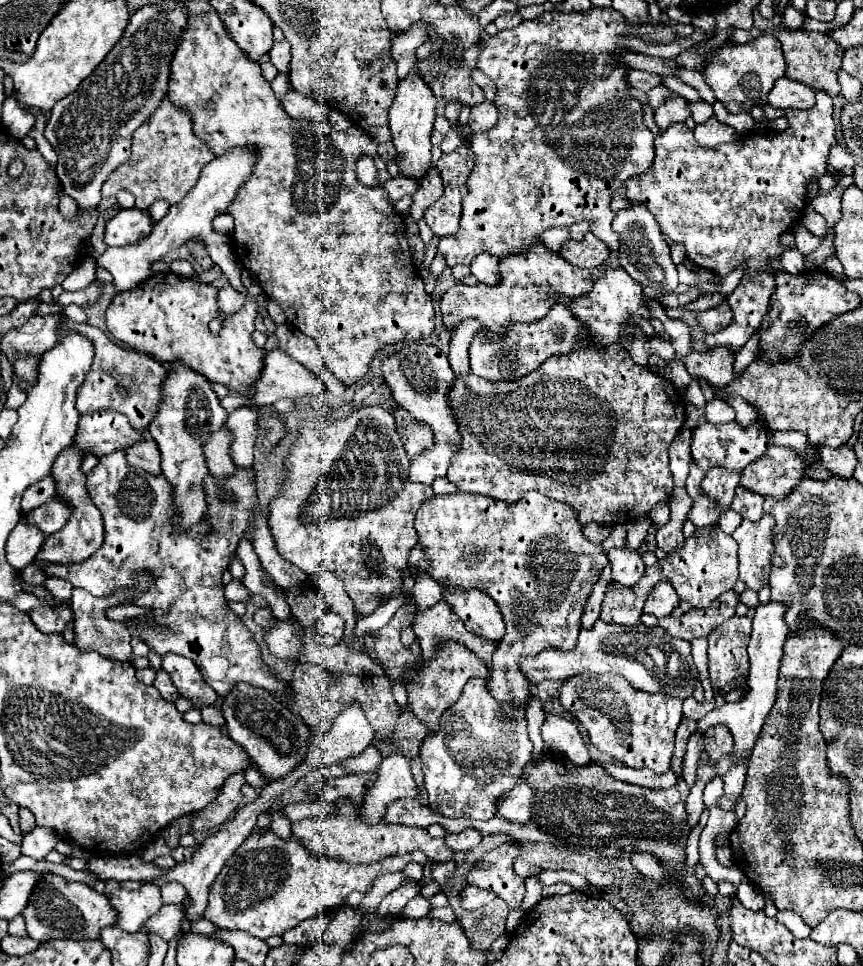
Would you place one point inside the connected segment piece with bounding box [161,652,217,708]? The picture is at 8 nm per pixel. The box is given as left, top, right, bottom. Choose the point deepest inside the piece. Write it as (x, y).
(185, 675)

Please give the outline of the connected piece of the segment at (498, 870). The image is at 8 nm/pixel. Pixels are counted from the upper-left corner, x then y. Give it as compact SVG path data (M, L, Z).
M503 846L483 854L467 876L469 884L499 894L509 904L509 908L521 906L525 882L513 872L513 862L517 856L519 854L513 848Z

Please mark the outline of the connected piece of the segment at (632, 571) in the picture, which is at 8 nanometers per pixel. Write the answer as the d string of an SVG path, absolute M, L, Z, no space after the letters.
M621 548L609 550L609 564L613 568L613 580L623 586L637 584L645 570L639 552L633 550L621 550Z

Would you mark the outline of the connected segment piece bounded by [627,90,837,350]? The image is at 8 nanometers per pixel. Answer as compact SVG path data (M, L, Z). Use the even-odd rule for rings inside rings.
M815 90L815 96L817 96L817 102L815 102L815 106L813 106L811 110L791 110L791 108L785 110L785 118L789 120L789 126L787 126L785 132L749 132L749 134L741 134L741 136L739 136L735 142L731 142L731 144L723 144L723 146L719 144L719 148L709 148L709 150L707 150L707 148L701 148L699 144L695 144L693 132L685 126L685 122L677 122L677 124L673 124L671 128L667 128L667 132L661 132L661 134L655 136L655 160L653 160L653 166L651 166L645 174L639 174L639 176L633 176L631 180L627 180L627 200L637 200L637 198L643 200L643 202L647 204L647 208L651 210L651 214L657 218L663 236L667 236L671 242L683 242L683 246L685 246L685 250L687 250L687 258L689 258L693 264L697 264L697 266L701 266L701 268L705 268L705 270L711 270L711 272L715 272L715 274L719 274L719 276L725 276L725 274L729 274L731 270L735 270L737 264L741 264L743 260L747 260L747 272L749 272L749 276L745 276L745 278L741 280L741 286L735 288L731 296L727 296L727 302L729 302L729 306L733 308L735 318L733 318L733 322L731 322L727 328L723 328L721 332L715 332L715 334L707 334L707 336L705 336L705 342L707 342L709 348L727 344L727 346L731 346L733 350L739 350L739 348L751 338L753 330L757 330L757 328L761 326L761 320L763 320L763 316L765 316L765 312L767 312L767 306L769 306L771 292L773 292L773 288L775 288L775 278L773 278L773 274L765 274L765 272L767 272L767 270L765 270L765 264L767 264L769 258L775 258L775 256L779 256L779 254L783 252L783 248L781 248L781 244L779 244L779 236L785 234L787 230L791 230L795 224L801 222L801 218L803 218L803 214L805 214L805 208L807 208L807 190L809 190L809 182L811 182L813 178L821 178L821 176L827 172L827 154L829 154L831 146L837 142L837 140L835 140L835 122L833 122L833 116L831 116L831 114L833 114L833 102L831 102L831 96L829 96L827 92L823 92L823 90Z

